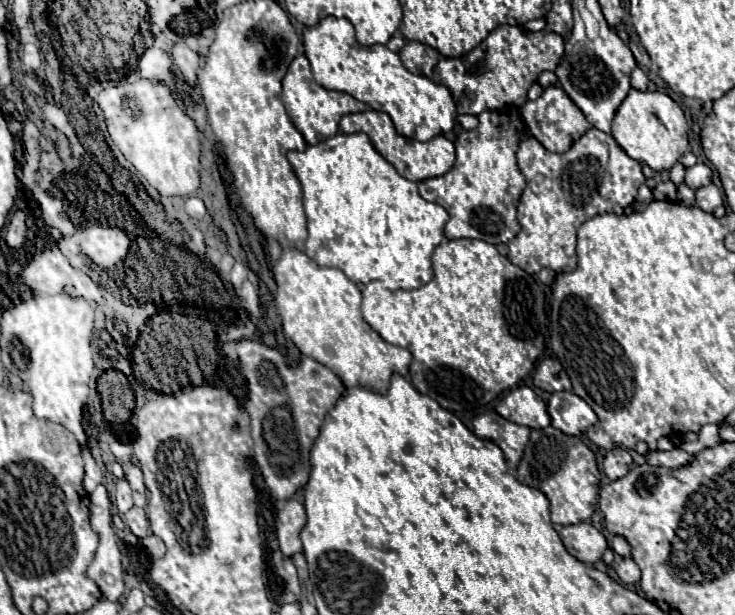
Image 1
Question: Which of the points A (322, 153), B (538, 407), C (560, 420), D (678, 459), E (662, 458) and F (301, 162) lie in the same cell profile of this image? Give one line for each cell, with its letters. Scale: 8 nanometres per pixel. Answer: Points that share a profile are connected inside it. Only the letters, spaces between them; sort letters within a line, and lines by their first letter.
A F
B
C
D E

